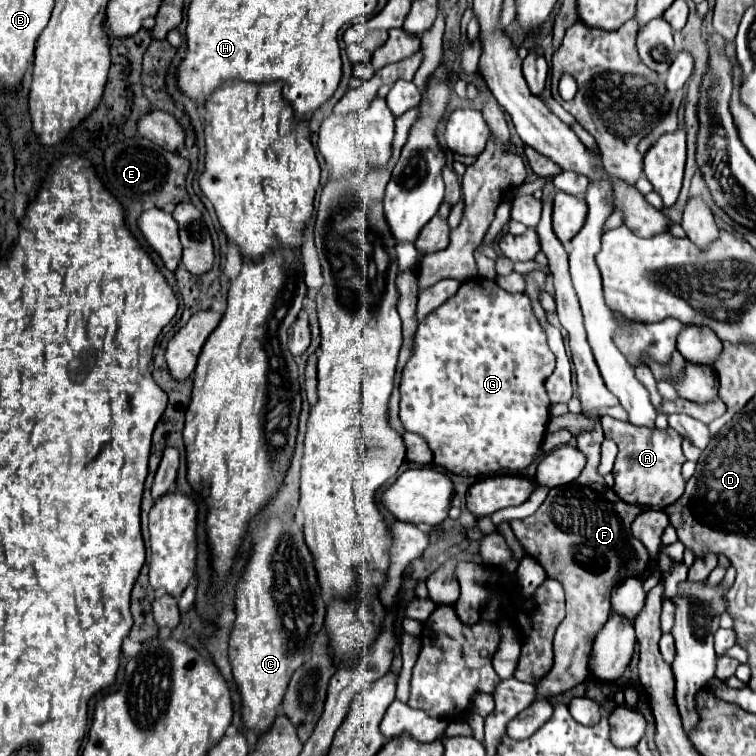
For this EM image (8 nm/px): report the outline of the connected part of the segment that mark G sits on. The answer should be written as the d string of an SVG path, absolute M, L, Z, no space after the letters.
M474 277L468 279L460 285L458 293L454 297L450 297L444 305L440 305L434 309L420 325L418 331L414 335L414 353L408 359L408 365L404 367L402 373L402 383L400 383L400 421L404 425L406 431L418 433L428 441L428 447L434 453L434 463L452 471L452 473L460 473L460 475L482 475L482 473L512 473L512 471L522 471L526 469L530 463L534 463L542 439L546 435L546 427L548 427L548 405L550 399L546 395L544 389L544 381L552 375L556 367L556 355L548 349L548 339L544 333L544 327L540 325L540 321L536 321L536 315L532 315L532 301L526 293L506 293L502 287L496 285L496 281L490 279L482 279L482 277Z

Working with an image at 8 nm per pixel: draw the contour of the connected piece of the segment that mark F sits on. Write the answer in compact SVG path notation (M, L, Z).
M592 415L590 423L590 429L576 435L578 449L588 459L580 477L550 489L546 501L534 515L510 521L510 527L526 553L544 567L548 577L560 581L566 591L566 619L554 635L554 667L534 683L536 701L562 695L588 677L590 645L610 617L608 597L614 585L626 577L642 575L650 561L644 545L630 533L630 523L646 507L622 501L596 473L604 431L598 415Z

